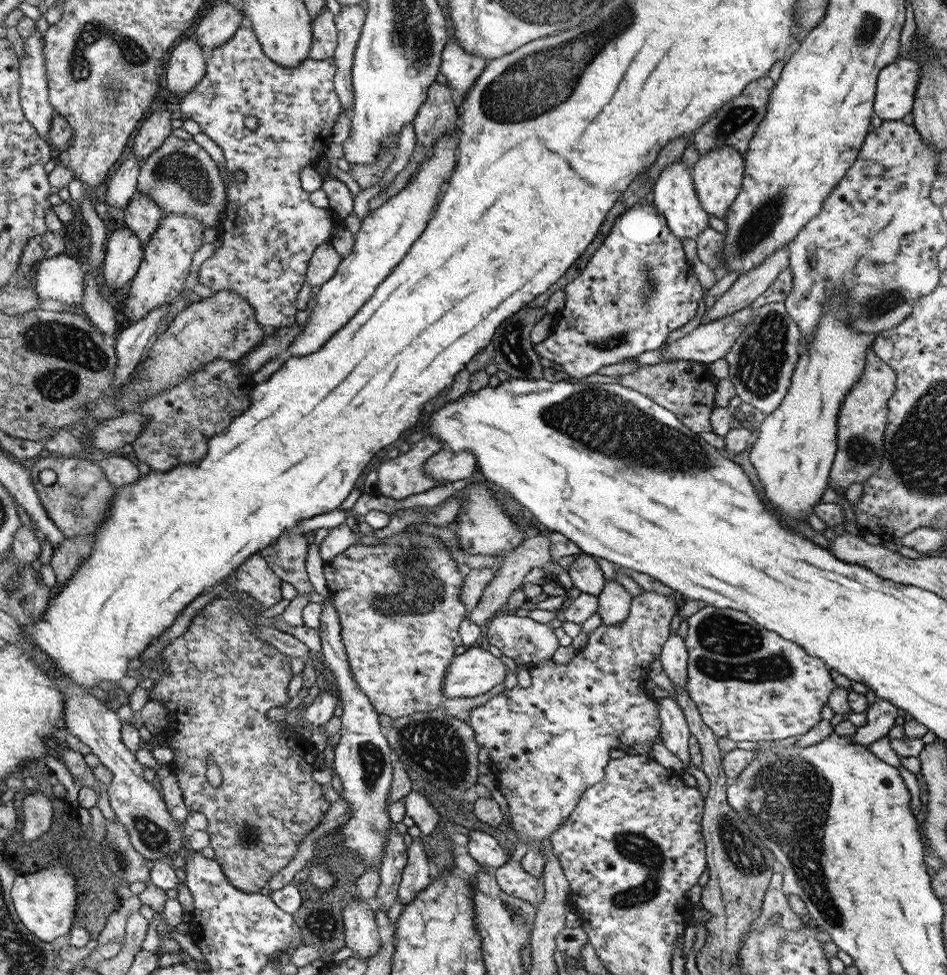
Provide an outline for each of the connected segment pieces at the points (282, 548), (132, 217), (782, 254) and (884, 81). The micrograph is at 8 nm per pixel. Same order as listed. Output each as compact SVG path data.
M286 530L281 538L259 552L282 580L296 588L298 596L312 594L312 583L306 573L308 543L297 530Z
M135 196L127 202L123 212L119 215L120 222L126 224L142 240L144 246L147 240L150 240L157 231L160 219L165 212L150 198L150 196Z
M786 243L786 246L778 248L758 266L742 273L729 290L720 296L712 307L707 308L702 317L703 324L750 307L752 302L776 280L776 277L789 268L788 246Z
M900 57L880 71L873 112L882 121L900 120L912 113L915 92L921 79L921 64Z

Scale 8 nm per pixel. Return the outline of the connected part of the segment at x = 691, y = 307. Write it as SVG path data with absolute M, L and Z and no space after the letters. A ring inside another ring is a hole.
M636 200L616 219L611 233L589 259L582 274L563 289L566 303L563 309L553 314L554 330L533 349L539 358L554 362L566 374L579 379L598 372L603 366L659 349L666 343L670 332L696 316L704 296L702 286L686 260L683 245L670 232L665 216L655 206Z

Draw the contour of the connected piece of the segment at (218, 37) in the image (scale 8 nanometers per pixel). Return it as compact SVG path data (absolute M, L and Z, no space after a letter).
M218 2L199 20L195 33L197 43L202 48L216 48L228 43L240 29L242 16L232 3Z

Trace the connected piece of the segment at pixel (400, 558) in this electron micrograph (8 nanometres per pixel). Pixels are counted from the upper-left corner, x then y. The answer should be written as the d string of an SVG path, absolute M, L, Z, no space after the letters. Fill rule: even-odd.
M405 530L385 539L382 545L356 543L324 562L324 576L329 596L334 598L341 618L341 641L345 644L352 676L378 713L397 719L433 711L446 699L442 683L453 663L456 648L463 646L458 628L467 610L461 600L464 576L458 572L458 567L441 540L426 533L406 533Z

